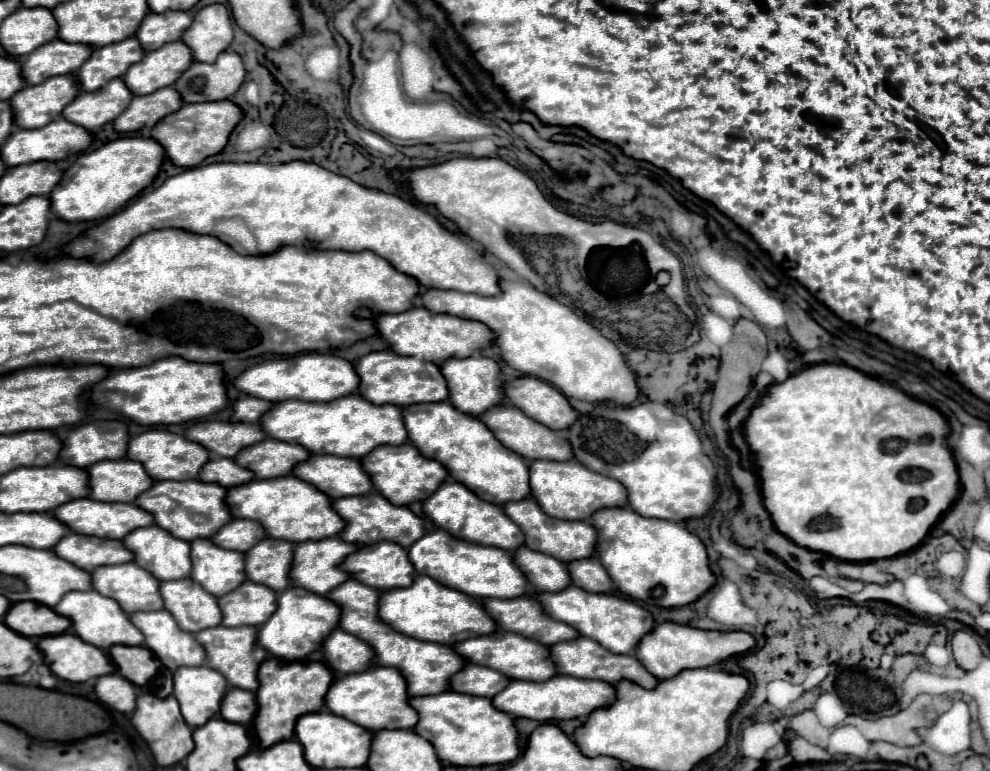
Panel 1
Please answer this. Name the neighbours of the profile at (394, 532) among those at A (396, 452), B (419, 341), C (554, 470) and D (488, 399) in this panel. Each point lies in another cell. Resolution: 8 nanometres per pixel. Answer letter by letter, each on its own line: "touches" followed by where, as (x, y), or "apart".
A: touches (389, 499)
B: apart
C: apart
D: apart

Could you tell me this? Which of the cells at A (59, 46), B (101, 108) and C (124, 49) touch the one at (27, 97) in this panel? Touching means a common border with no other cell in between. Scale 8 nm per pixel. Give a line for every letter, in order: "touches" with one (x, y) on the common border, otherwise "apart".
A: touches (51, 77)
B: touches (70, 103)
C: touches (78, 81)

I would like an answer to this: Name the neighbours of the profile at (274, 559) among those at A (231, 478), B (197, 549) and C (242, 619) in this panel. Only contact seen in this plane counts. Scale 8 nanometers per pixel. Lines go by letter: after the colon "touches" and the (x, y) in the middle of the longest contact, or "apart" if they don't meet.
A: apart
B: touches (244, 566)
C: touches (263, 584)

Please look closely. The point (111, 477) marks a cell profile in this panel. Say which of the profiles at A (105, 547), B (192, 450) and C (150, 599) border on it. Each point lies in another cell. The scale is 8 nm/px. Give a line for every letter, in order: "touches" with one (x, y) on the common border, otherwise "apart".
A: apart
B: touches (142, 467)
C: apart

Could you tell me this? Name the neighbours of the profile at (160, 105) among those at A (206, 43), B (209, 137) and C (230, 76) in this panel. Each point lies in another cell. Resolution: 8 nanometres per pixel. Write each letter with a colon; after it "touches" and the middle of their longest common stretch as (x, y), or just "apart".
A: apart
B: touches (164, 117)
C: touches (179, 94)

